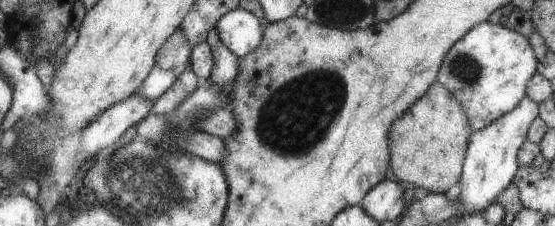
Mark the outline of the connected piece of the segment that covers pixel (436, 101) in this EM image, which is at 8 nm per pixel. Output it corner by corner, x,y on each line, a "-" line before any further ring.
439,82
429,87
420,99
403,117
397,117
393,133
389,133
389,167
397,181
445,194
460,179
472,129
460,102

